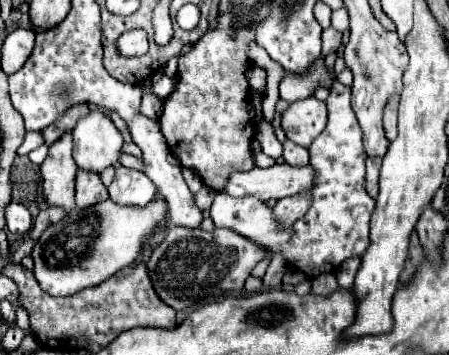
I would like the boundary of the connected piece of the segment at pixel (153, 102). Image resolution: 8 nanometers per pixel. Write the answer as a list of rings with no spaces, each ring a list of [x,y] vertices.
[[[146,93],[144,99],[142,99],[142,105],[140,105],[140,113],[148,119],[158,119],[162,115],[162,99],[158,99],[156,95],[150,95]]]

